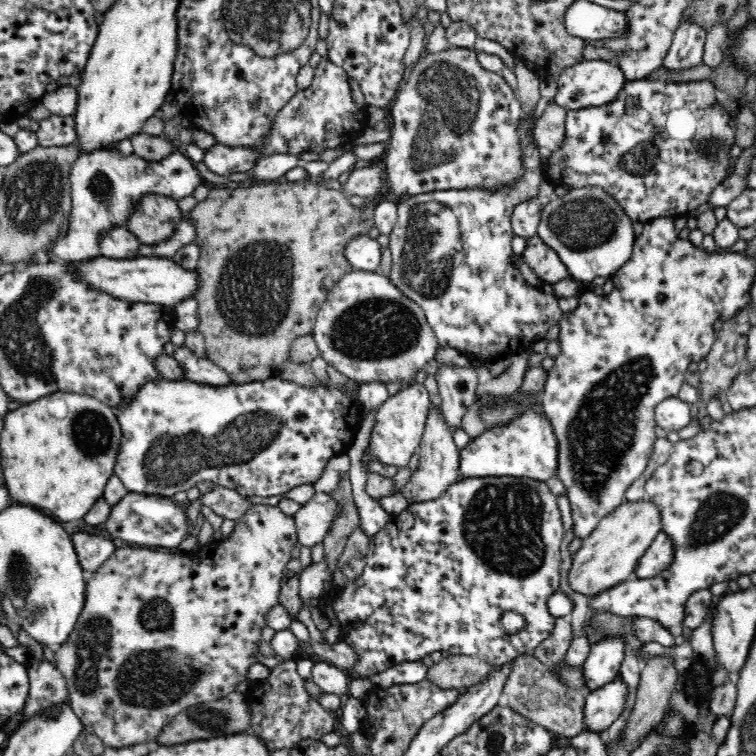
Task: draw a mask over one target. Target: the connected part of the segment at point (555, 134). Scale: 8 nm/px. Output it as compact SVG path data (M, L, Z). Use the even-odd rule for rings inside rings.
M551 100L544 111L537 118L534 130L535 139L540 148L545 151L553 151L562 142L565 133L565 120L567 110Z

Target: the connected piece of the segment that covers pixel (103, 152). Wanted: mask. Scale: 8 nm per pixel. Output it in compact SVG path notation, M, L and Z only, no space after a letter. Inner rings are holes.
M94 149L84 151L70 170L72 211L69 214L69 232L56 241L49 256L57 255L63 262L93 259L98 255L98 238L102 232L114 225L124 226L128 212L136 206L144 194L162 194L180 200L192 196L194 188L201 185L203 178L196 166L183 152L174 152L160 162L150 163L135 154L123 156L119 150Z

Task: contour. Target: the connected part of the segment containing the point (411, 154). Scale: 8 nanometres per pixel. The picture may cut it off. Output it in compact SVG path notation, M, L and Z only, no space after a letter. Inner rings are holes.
M449 45L444 50L438 52L425 51L422 56L407 70L407 75L396 96L387 109L391 123L391 139L390 149L385 151L384 156L384 174L386 174L385 186L383 193L386 199L398 201L404 197L412 197L416 194L425 194L435 190L452 190L452 189L468 189L474 186L480 188L500 189L508 182L516 182L522 176L522 164L519 162L519 150L517 150L517 134L516 125L518 119L521 118L522 109L520 99L516 98L516 94L512 87L506 83L506 80L498 72L492 72L480 65L476 59L473 49L460 48Z

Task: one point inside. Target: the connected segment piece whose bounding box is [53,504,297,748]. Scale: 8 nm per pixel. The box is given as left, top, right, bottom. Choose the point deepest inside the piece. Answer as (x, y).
(158, 632)

